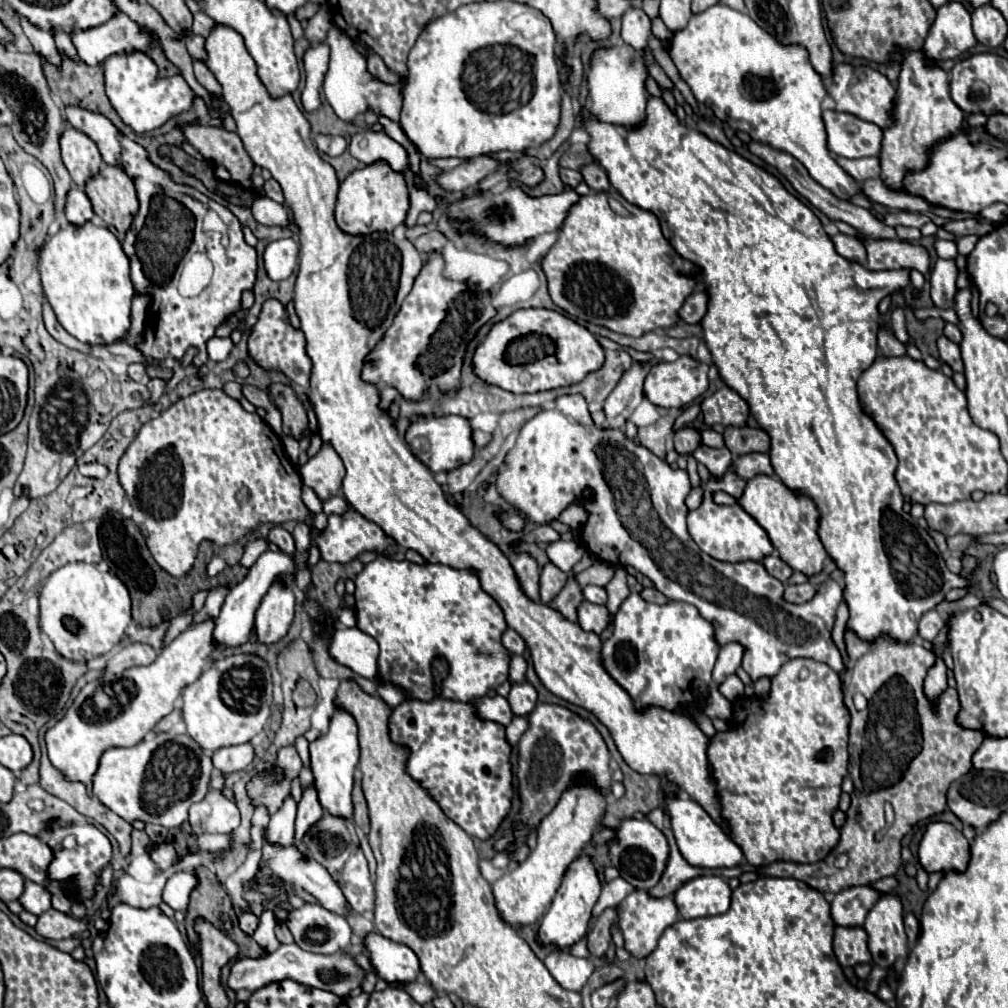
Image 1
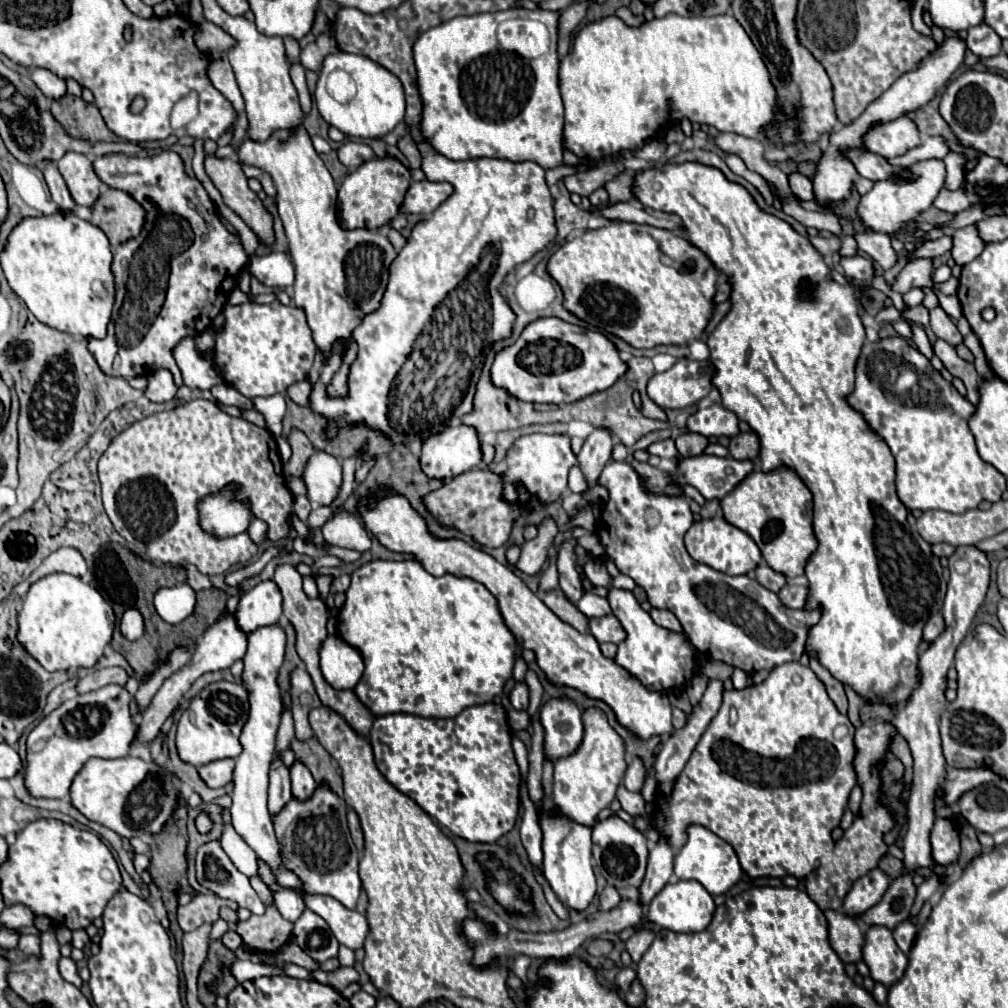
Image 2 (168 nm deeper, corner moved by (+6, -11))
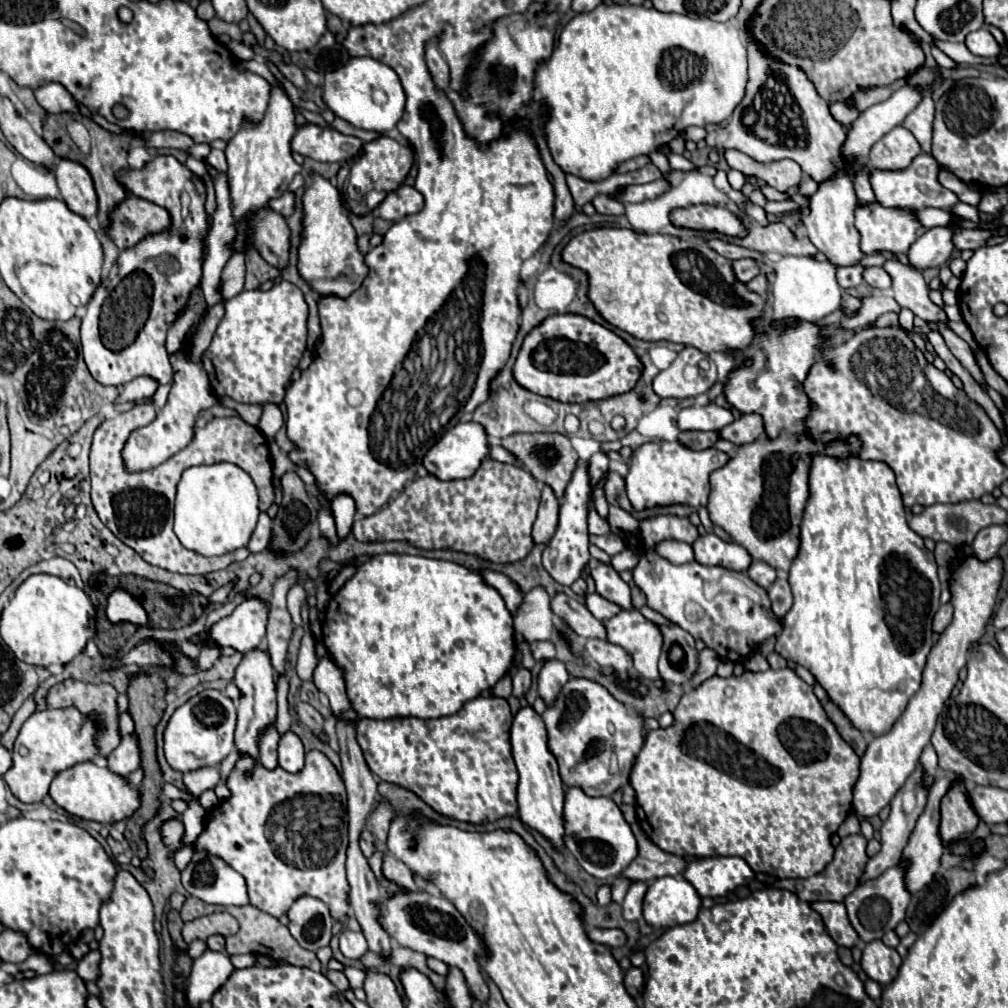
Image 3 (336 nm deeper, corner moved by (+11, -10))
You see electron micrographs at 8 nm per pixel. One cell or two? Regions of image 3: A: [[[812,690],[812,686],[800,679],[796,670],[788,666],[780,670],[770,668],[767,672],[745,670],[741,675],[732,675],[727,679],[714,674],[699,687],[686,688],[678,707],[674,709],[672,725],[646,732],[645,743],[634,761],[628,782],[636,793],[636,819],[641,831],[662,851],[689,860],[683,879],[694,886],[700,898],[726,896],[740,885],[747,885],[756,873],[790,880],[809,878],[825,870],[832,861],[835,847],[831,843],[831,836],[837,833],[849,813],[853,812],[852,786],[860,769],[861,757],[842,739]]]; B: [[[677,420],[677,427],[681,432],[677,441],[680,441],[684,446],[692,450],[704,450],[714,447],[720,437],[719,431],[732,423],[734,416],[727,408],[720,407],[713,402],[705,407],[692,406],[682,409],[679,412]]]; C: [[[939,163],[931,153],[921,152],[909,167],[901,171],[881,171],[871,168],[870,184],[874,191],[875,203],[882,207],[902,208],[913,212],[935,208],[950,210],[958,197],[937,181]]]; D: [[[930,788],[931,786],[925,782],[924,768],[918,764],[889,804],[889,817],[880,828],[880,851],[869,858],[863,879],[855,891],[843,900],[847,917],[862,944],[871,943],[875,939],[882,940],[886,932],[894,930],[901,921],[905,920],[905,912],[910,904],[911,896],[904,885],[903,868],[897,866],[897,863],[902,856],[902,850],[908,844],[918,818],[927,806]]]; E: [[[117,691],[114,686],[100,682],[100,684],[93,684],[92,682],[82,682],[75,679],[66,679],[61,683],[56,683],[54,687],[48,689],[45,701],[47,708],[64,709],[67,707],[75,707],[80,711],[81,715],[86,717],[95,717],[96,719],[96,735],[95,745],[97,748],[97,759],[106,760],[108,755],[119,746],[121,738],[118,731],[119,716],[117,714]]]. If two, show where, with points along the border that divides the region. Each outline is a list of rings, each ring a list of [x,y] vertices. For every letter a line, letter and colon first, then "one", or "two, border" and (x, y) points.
A: two, border (689, 861), (695, 857), (736, 855), (755, 873)
B: two, border (680, 431), (699, 430), (718, 431)
C: one
D: two, border (896, 866), (894, 865), (875, 877), (861, 882)
E: one

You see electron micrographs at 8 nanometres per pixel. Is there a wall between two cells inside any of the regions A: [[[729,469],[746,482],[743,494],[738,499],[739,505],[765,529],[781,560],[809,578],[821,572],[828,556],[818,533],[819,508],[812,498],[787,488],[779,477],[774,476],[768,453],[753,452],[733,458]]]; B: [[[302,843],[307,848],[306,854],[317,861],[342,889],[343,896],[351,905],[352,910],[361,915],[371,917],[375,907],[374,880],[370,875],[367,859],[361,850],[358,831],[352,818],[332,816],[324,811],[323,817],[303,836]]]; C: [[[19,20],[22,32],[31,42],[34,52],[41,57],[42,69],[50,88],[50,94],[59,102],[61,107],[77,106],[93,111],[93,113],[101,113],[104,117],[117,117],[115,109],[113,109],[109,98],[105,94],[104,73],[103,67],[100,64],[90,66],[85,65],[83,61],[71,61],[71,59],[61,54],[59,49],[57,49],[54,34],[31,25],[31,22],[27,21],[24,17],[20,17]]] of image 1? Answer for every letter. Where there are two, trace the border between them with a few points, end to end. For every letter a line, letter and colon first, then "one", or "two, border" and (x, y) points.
A: two, border (773, 476), (760, 473), (745, 481)
B: one
C: two, border (63, 55), (62, 61), (57, 67), (47, 62), (43, 63)

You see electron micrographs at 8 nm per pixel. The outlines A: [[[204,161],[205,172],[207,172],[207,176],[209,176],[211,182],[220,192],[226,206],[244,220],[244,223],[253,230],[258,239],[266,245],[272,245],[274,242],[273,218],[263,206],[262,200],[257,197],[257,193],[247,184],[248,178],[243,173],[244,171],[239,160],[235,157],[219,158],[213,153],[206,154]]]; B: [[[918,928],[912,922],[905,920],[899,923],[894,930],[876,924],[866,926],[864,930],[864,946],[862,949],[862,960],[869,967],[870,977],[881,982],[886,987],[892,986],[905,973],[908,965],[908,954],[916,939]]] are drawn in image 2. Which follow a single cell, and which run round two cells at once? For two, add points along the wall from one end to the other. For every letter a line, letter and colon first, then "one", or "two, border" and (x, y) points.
A: one
B: two, border (892, 930), (894, 942), (907, 955)

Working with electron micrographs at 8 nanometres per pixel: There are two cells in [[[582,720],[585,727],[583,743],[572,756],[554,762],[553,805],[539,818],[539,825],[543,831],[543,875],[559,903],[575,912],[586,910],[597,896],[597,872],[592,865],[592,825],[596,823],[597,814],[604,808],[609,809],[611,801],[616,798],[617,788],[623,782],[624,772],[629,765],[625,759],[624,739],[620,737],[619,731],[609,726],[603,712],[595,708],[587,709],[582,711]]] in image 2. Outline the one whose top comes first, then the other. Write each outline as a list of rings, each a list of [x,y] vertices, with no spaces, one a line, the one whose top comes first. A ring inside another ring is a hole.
[[[587,709],[582,711],[582,720],[585,736],[581,746],[572,756],[554,762],[553,805],[549,811],[552,815],[565,816],[574,823],[592,827],[597,814],[604,808],[609,809],[616,798],[617,788],[623,782],[629,764],[625,759],[624,739],[619,731],[609,726],[603,712]]]
[[[545,811],[540,815],[539,825],[543,831],[543,875],[549,882],[559,903],[575,912],[583,912],[596,898],[597,872],[592,865],[592,827],[582,826],[565,818]]]

